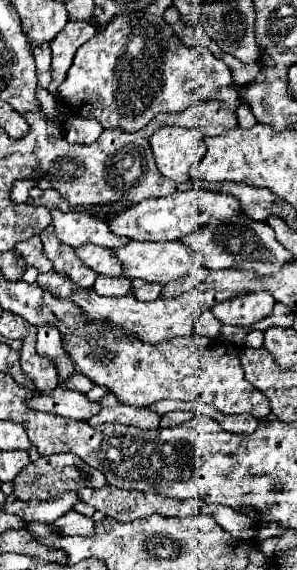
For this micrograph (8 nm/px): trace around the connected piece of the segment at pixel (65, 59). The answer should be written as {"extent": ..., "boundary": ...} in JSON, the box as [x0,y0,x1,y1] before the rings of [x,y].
{"extent":[48,21,96,105],"boundary":[[[68,21],[66,27],[58,33],[58,37],[51,41],[51,75],[52,81],[48,91],[66,105],[66,99],[60,97],[58,87],[64,83],[66,73],[70,69],[74,55],[83,43],[92,38],[96,33],[96,28],[92,23],[78,23],[78,21]]]}

